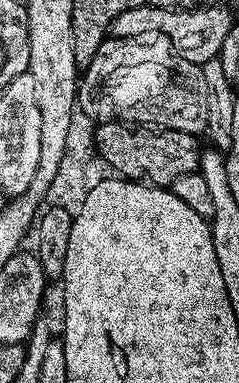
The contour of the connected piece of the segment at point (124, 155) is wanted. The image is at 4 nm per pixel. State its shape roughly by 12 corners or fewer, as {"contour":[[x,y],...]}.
{"contour":[[96,125],[121,178],[157,187],[199,170],[197,134]]}

